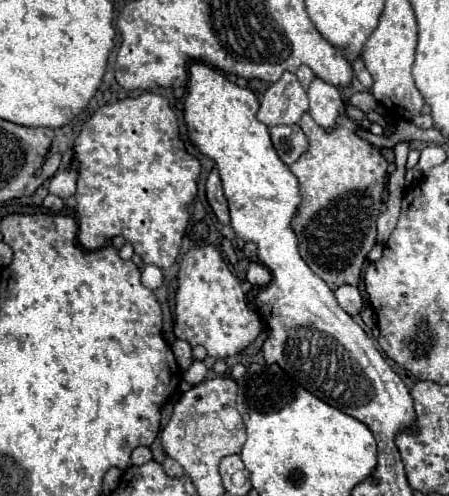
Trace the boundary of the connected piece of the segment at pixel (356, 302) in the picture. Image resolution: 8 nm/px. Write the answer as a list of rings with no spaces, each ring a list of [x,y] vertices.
[[[340,286],[336,290],[336,298],[338,298],[338,304],[350,314],[358,314],[362,310],[362,296],[358,292],[356,286]]]

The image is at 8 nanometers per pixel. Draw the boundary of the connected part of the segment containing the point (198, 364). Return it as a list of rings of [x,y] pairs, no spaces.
[[[194,360],[192,366],[184,372],[184,380],[188,384],[198,384],[198,382],[202,382],[206,378],[206,374],[208,374],[208,368],[204,366],[204,362],[202,360]]]

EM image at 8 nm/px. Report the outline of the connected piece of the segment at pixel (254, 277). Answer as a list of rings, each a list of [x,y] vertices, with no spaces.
[[[254,262],[254,264],[250,264],[250,266],[248,266],[246,280],[248,280],[252,286],[264,286],[264,284],[268,284],[268,282],[270,282],[270,272],[268,272],[262,264]]]

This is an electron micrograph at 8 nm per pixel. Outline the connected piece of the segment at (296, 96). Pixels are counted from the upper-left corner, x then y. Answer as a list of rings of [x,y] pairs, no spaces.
[[[284,72],[262,96],[258,120],[266,126],[298,124],[300,116],[308,112],[308,94],[292,72]]]

